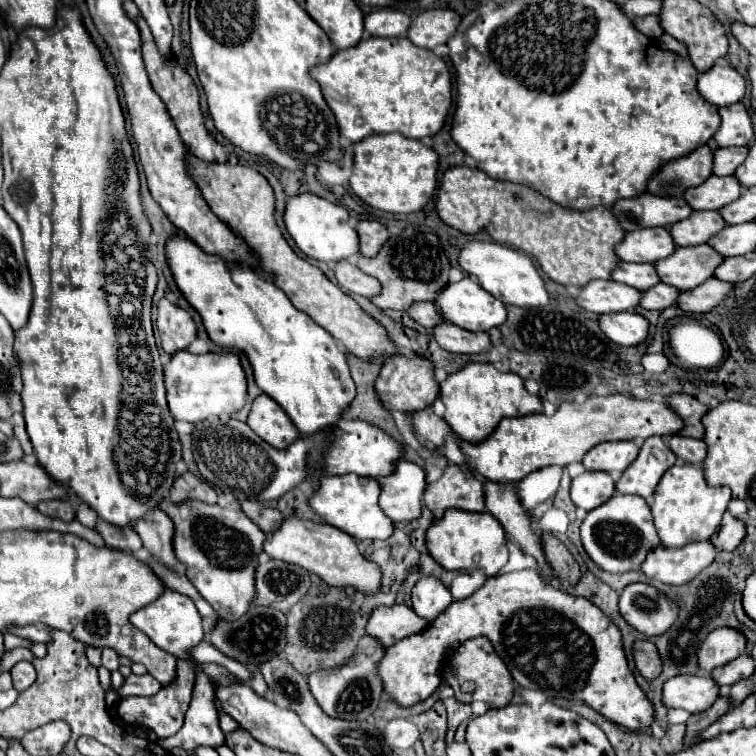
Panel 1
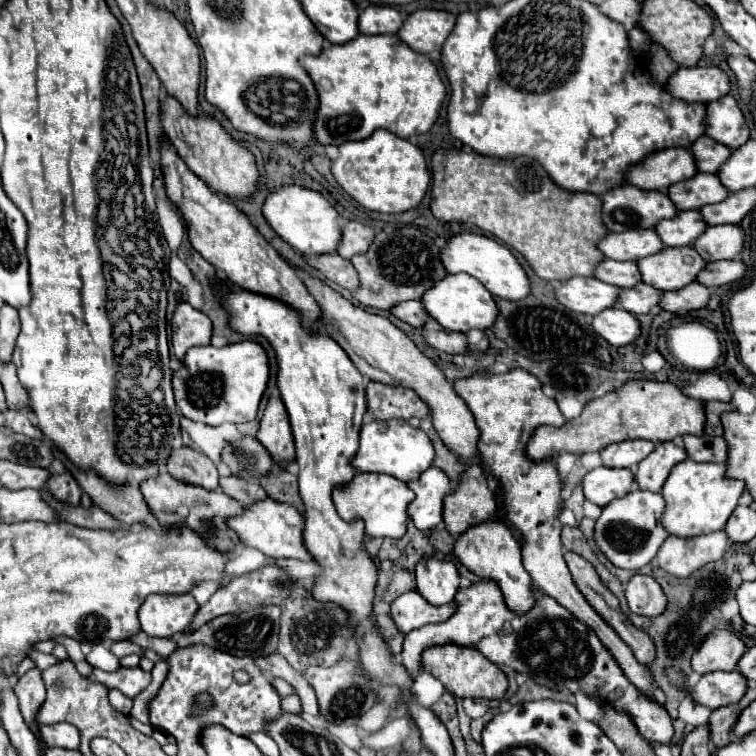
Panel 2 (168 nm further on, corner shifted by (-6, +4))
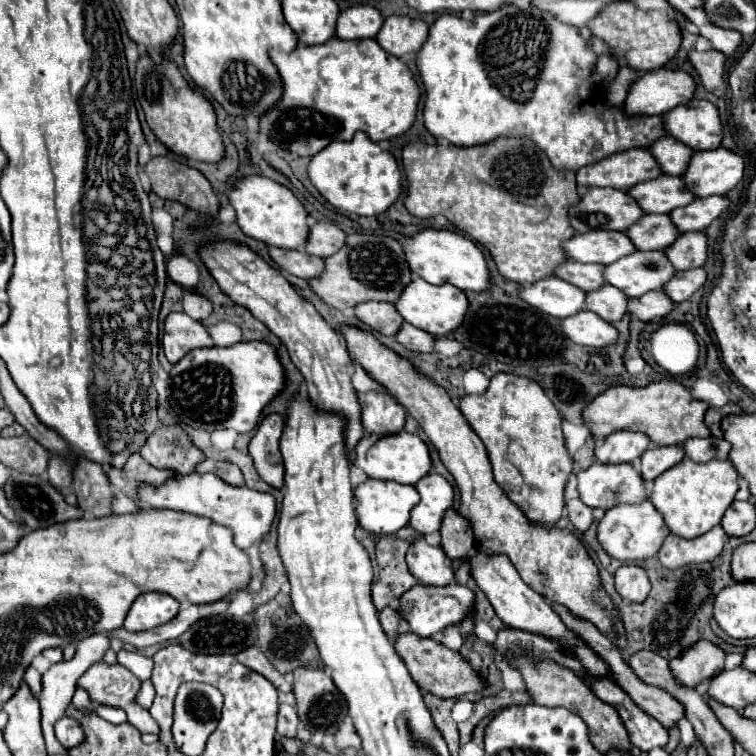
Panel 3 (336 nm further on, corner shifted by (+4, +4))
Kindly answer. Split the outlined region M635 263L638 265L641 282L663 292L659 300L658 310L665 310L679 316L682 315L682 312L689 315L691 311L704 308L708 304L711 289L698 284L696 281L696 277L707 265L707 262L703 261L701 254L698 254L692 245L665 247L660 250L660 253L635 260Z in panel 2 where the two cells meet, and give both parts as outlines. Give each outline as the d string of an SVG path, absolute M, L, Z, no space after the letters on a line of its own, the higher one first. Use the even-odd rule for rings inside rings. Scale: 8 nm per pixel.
M692 245L665 247L660 253L635 260L635 263L641 282L663 293L689 286L707 265Z
M694 281L689 286L683 286L681 290L671 290L662 293L658 310L665 310L679 316L682 315L682 312L686 312L686 315L689 315L691 311L704 308L708 304L710 295L711 289Z

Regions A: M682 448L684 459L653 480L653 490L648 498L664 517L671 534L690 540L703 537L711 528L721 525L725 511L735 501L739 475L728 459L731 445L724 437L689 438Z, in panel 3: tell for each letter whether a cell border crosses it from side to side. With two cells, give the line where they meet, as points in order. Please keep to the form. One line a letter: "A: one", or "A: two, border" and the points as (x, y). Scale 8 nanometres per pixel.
A: two, border (685, 457), (699, 462), (709, 459), (727, 459)

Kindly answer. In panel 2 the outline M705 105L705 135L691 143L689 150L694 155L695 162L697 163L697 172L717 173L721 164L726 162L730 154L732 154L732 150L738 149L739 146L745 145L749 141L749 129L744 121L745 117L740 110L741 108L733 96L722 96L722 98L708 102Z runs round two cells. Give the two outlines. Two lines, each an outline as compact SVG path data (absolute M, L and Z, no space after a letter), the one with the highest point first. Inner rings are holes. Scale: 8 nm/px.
M727 95L706 105L705 136L732 150L749 141L749 129L737 101Z
M705 135L691 143L689 150L697 163L697 172L702 173L717 173L721 164L726 162L732 154L732 149Z

